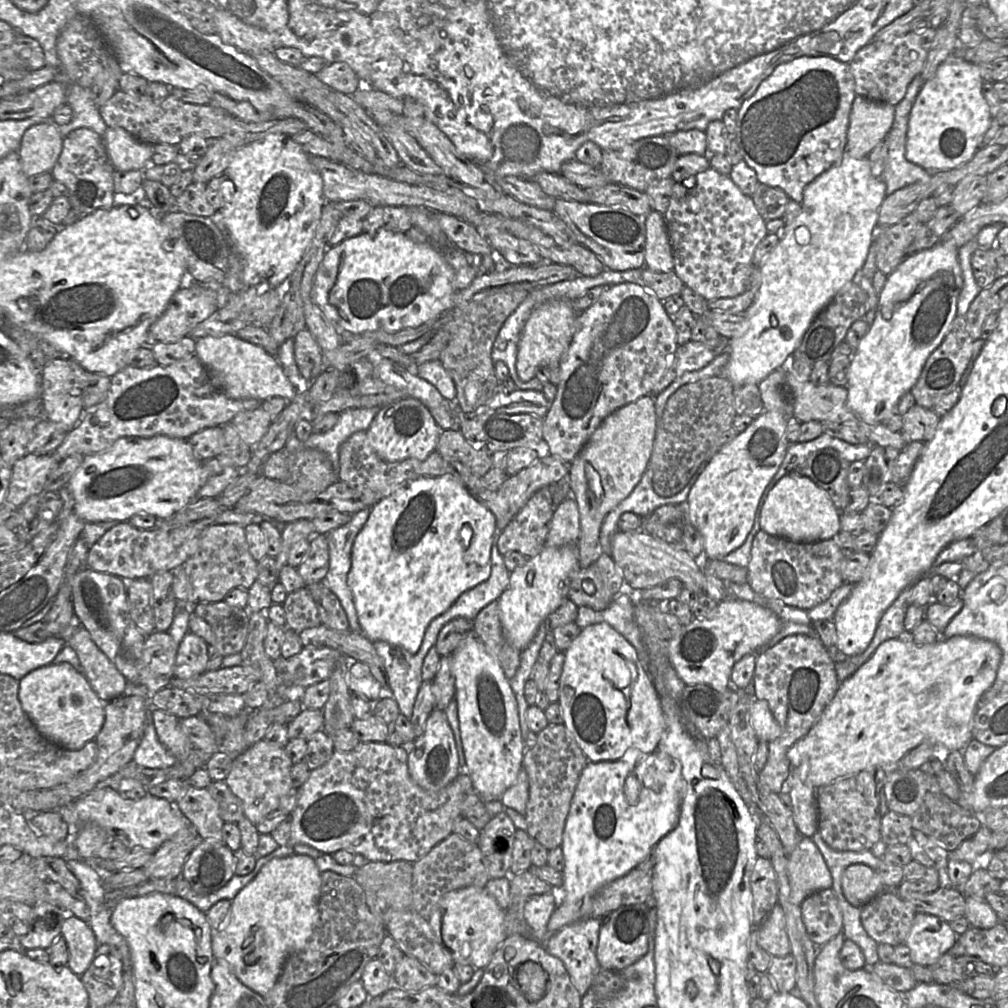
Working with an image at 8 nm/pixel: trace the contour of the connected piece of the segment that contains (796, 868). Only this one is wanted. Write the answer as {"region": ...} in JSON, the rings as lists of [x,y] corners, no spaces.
{"region":[[[802,836],[796,848],[787,856],[787,871],[790,900],[797,906],[801,906],[811,894],[832,887],[831,873],[811,837]]]}

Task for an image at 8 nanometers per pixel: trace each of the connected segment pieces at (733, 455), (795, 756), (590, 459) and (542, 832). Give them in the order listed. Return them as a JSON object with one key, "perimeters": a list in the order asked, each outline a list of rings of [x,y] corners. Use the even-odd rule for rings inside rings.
{"perimeters":[[[[763,411],[743,432],[719,449],[698,477],[686,501],[685,520],[703,536],[703,557],[723,559],[745,542],[753,527],[759,500],[788,449],[786,426],[787,418],[779,412]]],[[[953,636],[947,639],[940,638],[932,644],[919,645],[910,637],[888,639],[882,642],[872,656],[850,677],[840,682],[834,698],[822,713],[820,719],[812,729],[799,739],[787,752],[791,771],[798,769],[799,778],[814,789],[821,788],[833,782],[849,778],[865,769],[875,766],[898,766],[901,759],[913,748],[922,742],[942,745],[947,751],[963,751],[972,738],[973,717],[980,706],[982,695],[993,685],[997,670],[1002,658],[1001,649],[992,641],[974,636]]],[[[642,396],[608,415],[571,461],[569,471],[571,495],[577,502],[580,515],[581,533],[578,540],[580,568],[587,568],[595,563],[603,553],[600,531],[605,516],[632,492],[647,469],[655,438],[656,422],[654,397]]],[[[563,723],[548,724],[537,734],[536,744],[525,751],[522,768],[527,772],[529,779],[529,799],[525,811],[526,832],[548,850],[555,849],[562,844],[572,798],[580,775],[588,762]]]]}

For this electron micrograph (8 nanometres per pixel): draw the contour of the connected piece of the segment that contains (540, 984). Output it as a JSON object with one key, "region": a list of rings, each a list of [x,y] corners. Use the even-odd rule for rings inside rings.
{"region":[[[526,961],[520,964],[516,969],[515,978],[529,1003],[536,1003],[545,995],[548,974],[539,963]]]}

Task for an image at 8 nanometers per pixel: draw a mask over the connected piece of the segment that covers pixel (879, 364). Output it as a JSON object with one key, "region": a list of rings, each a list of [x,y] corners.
{"region":[[[940,241],[931,248],[906,256],[887,275],[886,283],[879,293],[875,319],[852,354],[846,386],[848,408],[865,423],[869,425],[883,423],[896,413],[901,397],[914,387],[928,357],[949,331],[957,316],[957,301],[963,286],[958,249],[953,242]]]}

